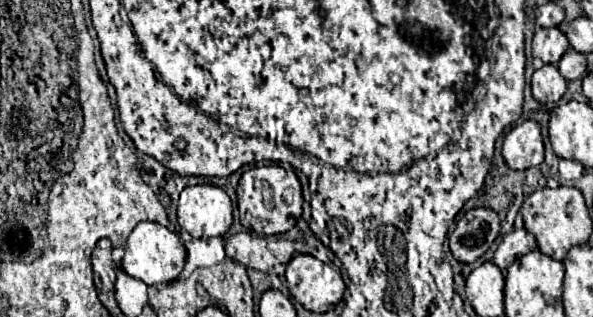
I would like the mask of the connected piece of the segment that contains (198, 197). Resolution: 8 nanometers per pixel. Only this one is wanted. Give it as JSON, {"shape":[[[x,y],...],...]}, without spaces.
{"shape":[[[210,184],[184,188],[178,200],[178,224],[196,240],[224,236],[232,226],[230,196]]]}

